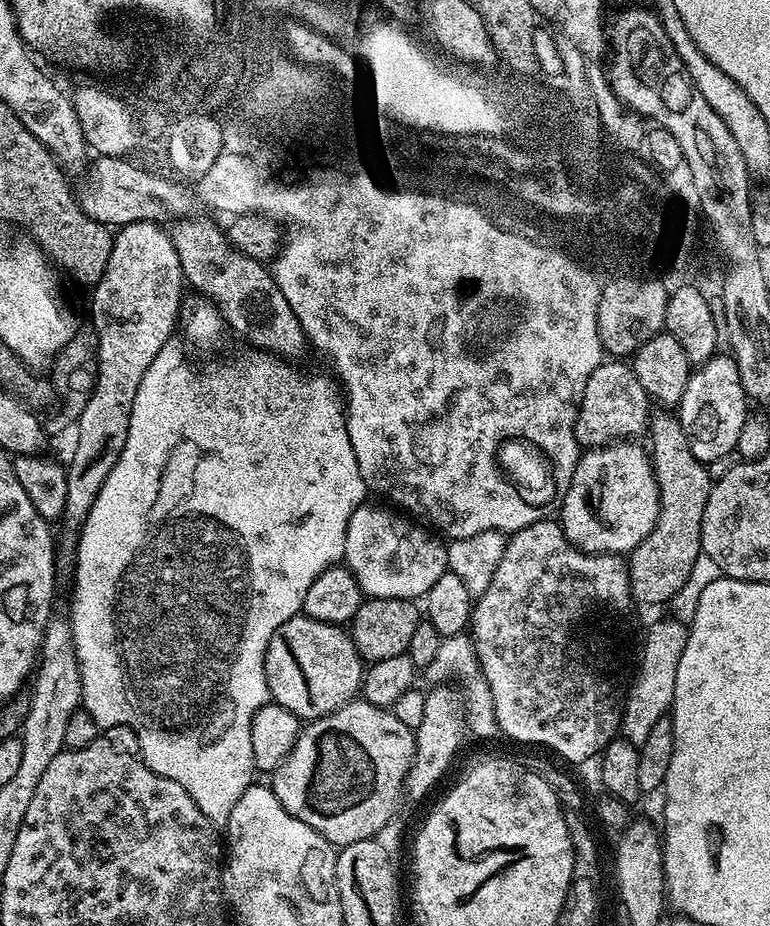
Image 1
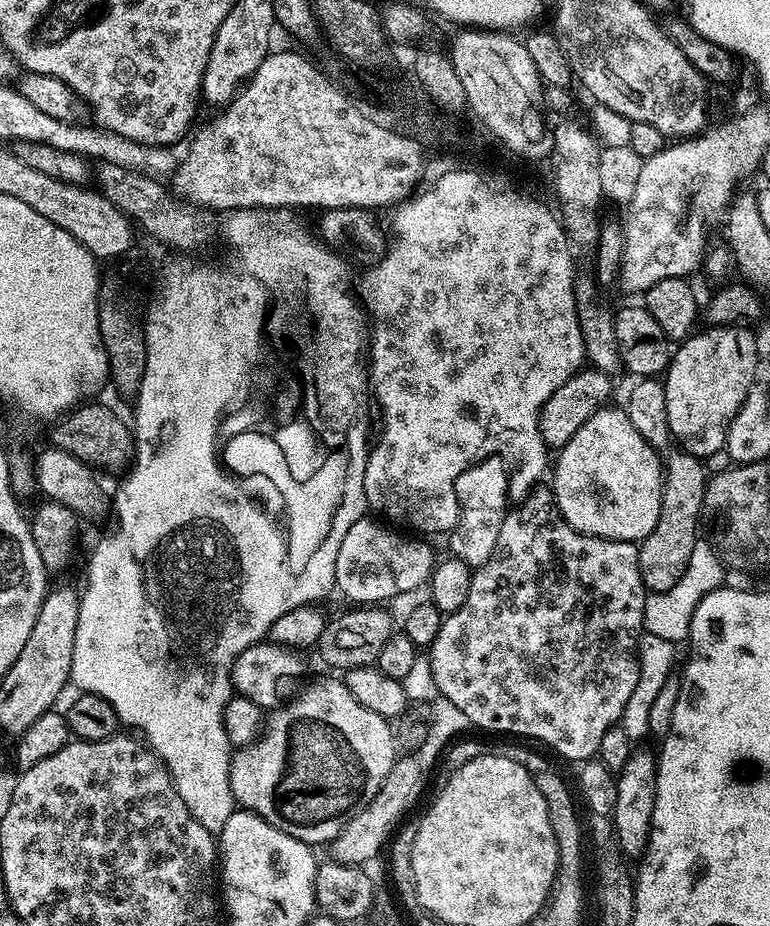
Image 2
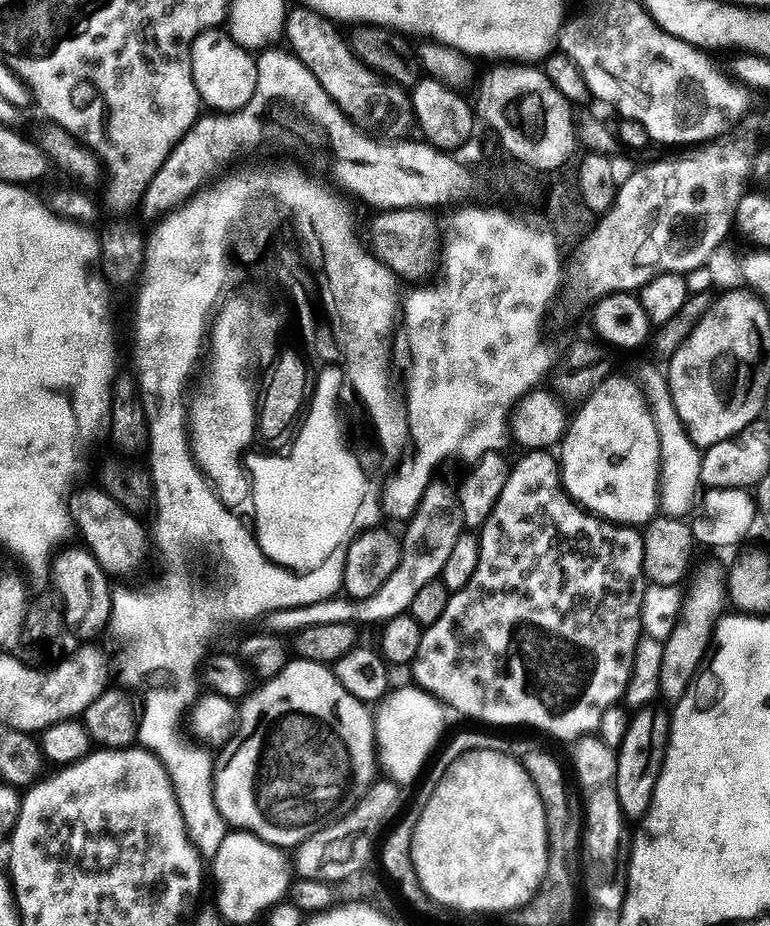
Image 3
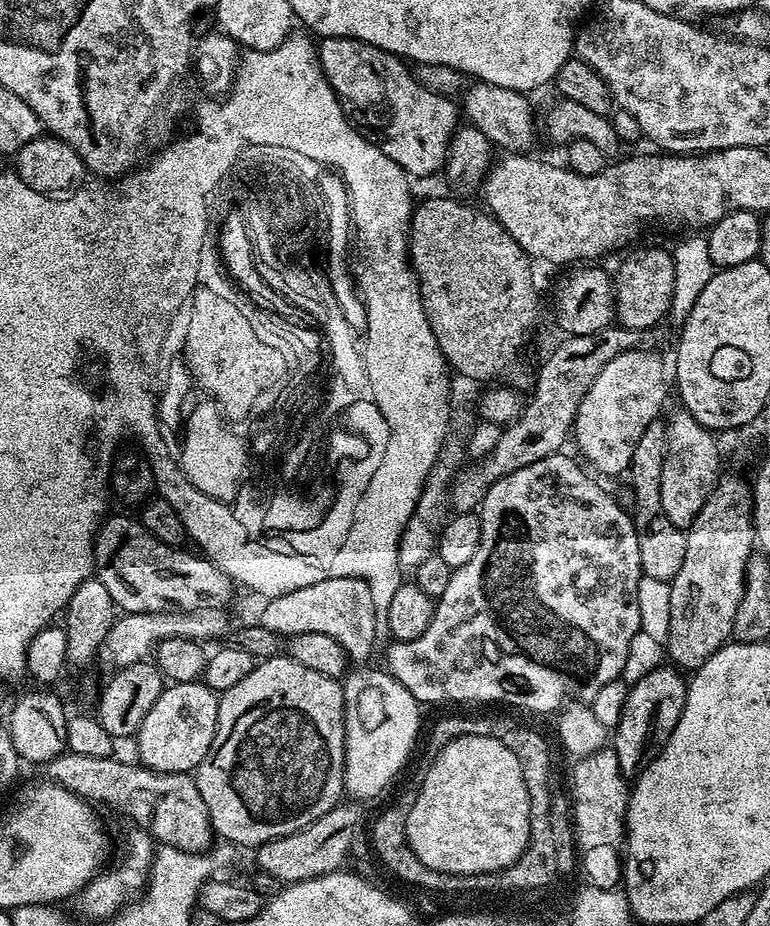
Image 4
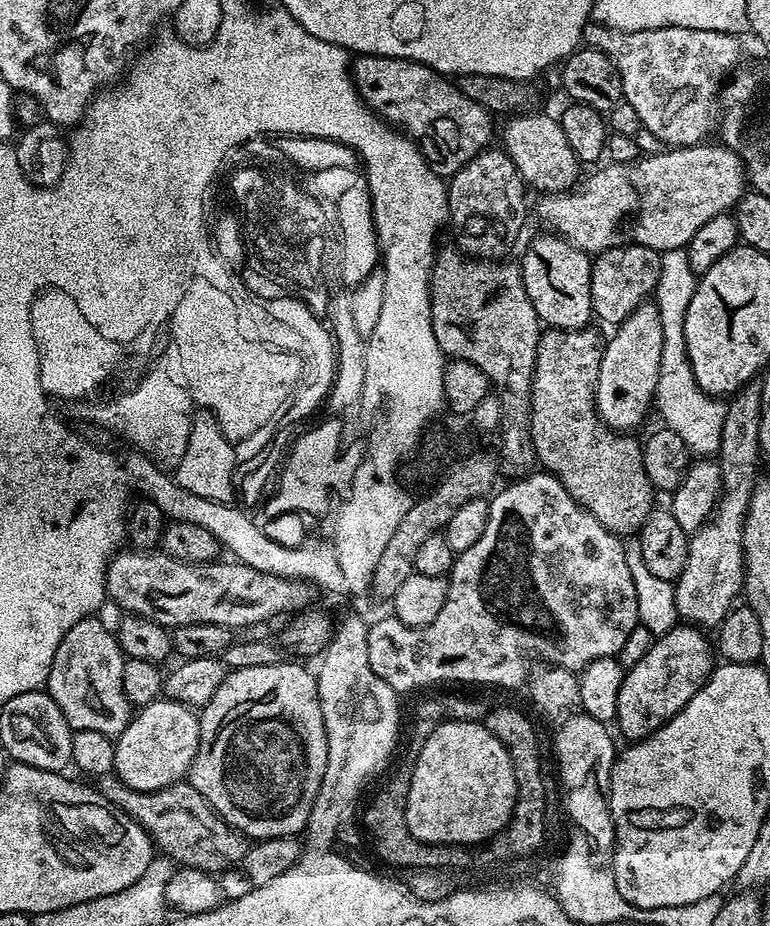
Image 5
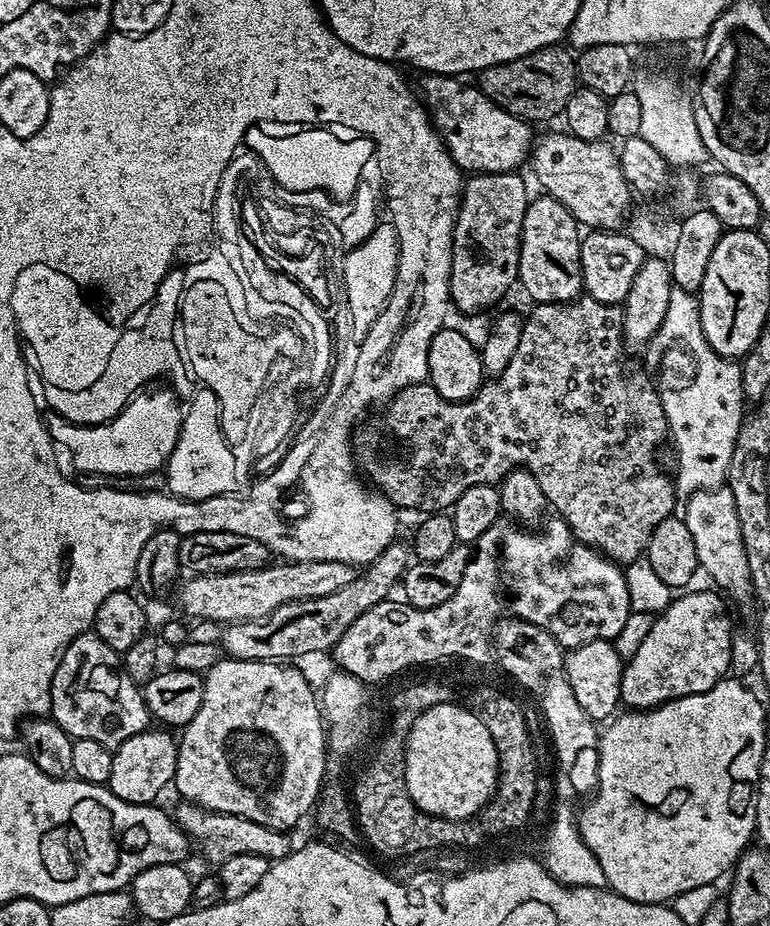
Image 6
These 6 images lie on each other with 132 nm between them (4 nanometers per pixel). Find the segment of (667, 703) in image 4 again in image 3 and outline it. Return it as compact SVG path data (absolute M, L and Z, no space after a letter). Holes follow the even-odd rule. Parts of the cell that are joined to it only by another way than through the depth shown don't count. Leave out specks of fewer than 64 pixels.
M653 702L637 708L631 713L628 729L622 738L616 754L616 778L614 787L621 810L629 821L639 821L646 814L658 784L658 774L664 761L664 751L668 748L668 725L670 712L660 702Z

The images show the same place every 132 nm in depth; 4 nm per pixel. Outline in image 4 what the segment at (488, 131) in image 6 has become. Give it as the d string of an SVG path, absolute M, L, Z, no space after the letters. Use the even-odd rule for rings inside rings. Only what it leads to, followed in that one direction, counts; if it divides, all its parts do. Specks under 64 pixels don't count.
M326 36L319 43L318 55L324 76L336 91L348 119L367 140L382 150L382 154L386 154L386 158L398 162L398 166L402 166L402 170L412 178L432 176L440 167L441 171L449 163L449 144L458 128L458 104L455 99L434 94L434 90L426 90L426 86L422 86L416 79L415 71L401 57L386 50L345 36Z

